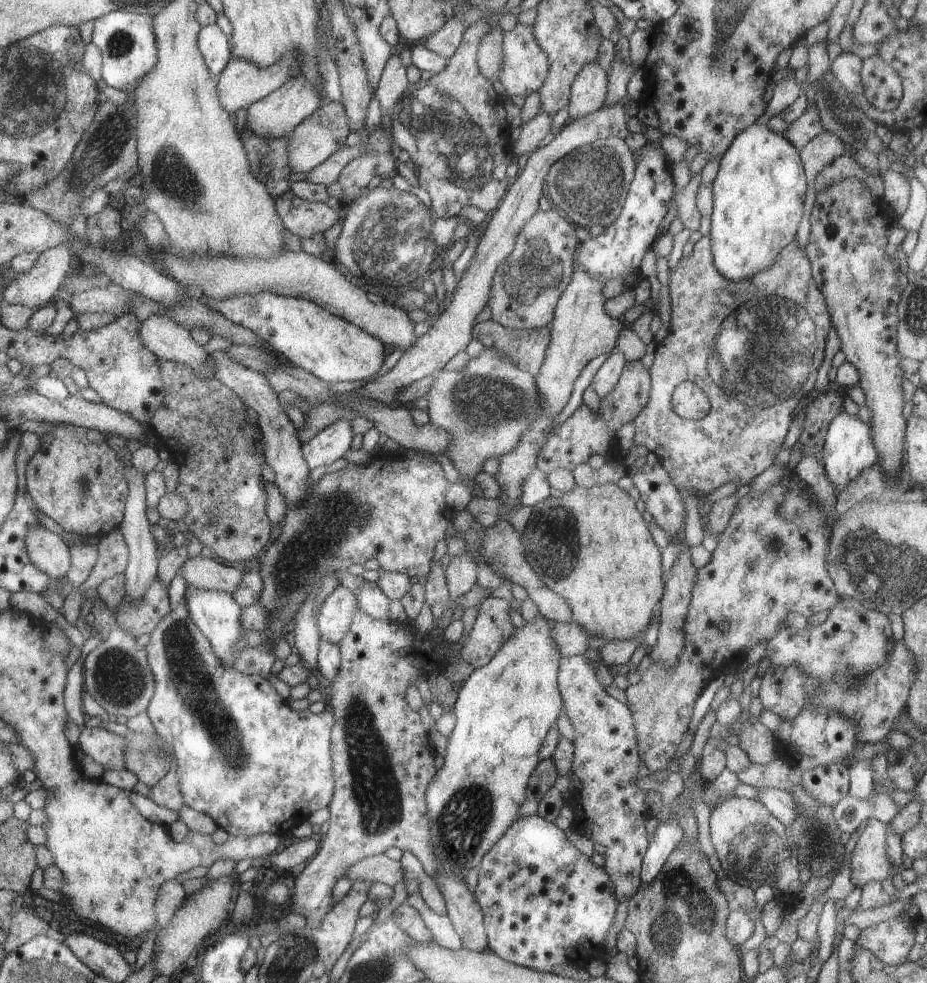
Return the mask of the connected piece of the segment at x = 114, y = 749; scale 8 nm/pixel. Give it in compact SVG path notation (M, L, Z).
M81 727L78 747L86 756L94 758L97 763L103 765L123 764L124 746L126 740L122 736L110 733L106 729L95 727Z

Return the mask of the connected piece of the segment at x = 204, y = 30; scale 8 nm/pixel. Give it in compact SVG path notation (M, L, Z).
M216 23L207 25L201 28L197 43L209 66L209 71L215 78L219 78L222 70L226 69L233 58L233 50L230 49L230 42L226 34Z

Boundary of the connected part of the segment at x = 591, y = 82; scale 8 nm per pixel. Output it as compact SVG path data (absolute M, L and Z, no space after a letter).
M588 62L587 66L571 87L572 97L568 102L569 120L574 120L602 109L608 93L608 78L598 62Z

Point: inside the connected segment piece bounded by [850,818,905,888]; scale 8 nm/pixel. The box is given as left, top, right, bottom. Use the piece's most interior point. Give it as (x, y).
(869, 863)

